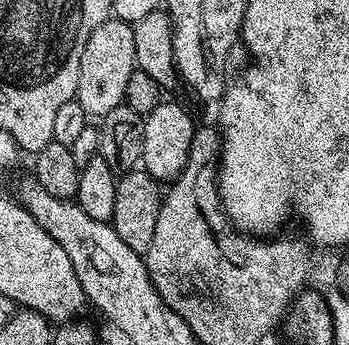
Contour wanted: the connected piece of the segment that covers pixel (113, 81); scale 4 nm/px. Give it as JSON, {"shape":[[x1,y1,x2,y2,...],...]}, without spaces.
{"shape":[[111,16,91,36,87,36,87,44,83,44,83,56,79,60,79,84,75,101,85,109,86,115,102,116,116,106,124,103,127,92,127,79,135,69,135,36,130,23,121,18]]}

